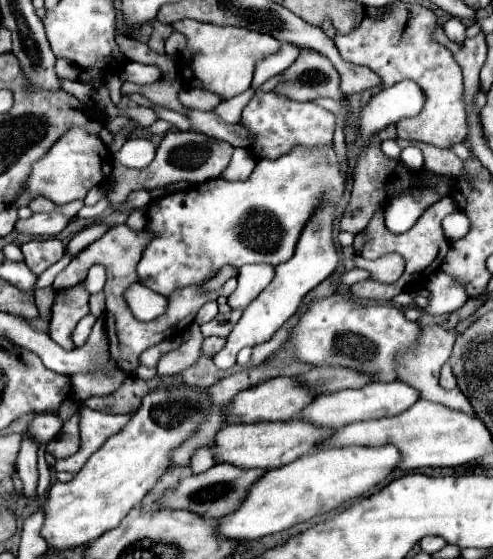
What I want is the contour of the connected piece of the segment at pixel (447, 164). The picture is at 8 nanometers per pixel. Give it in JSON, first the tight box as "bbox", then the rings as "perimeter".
{"bbox":[410,141,466,177],"perimeter":[[[410,141],[412,145],[420,147],[424,153],[424,167],[428,171],[436,171],[440,175],[448,175],[448,177],[466,177],[464,173],[464,161],[460,157],[454,155],[452,149],[442,149],[430,143],[418,143],[418,141]]]}

